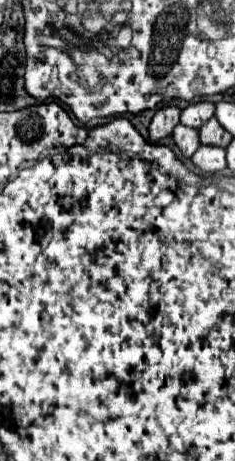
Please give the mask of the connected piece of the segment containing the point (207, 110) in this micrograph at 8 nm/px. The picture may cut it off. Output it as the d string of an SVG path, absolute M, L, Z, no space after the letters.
M197 101L181 111L181 123L187 127L199 129L205 121L209 121L213 117L213 113L215 113L215 103Z

